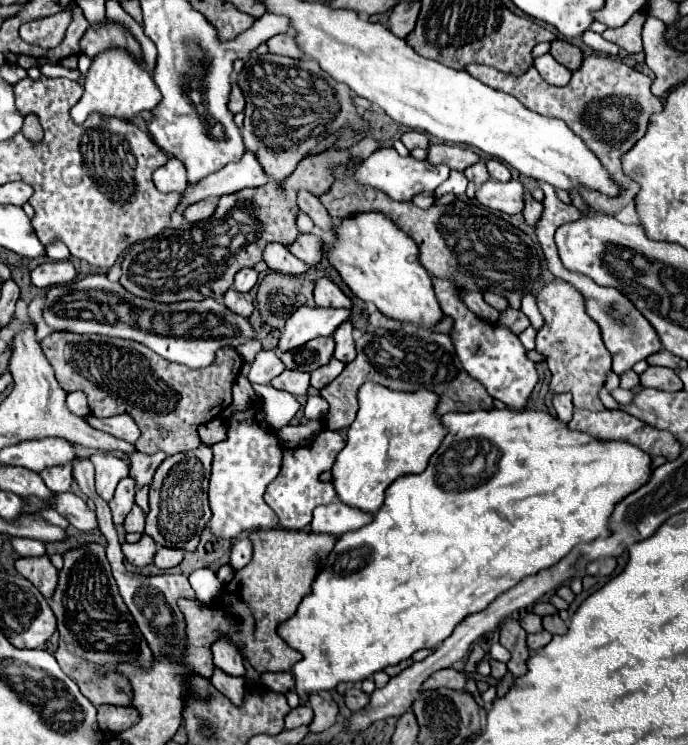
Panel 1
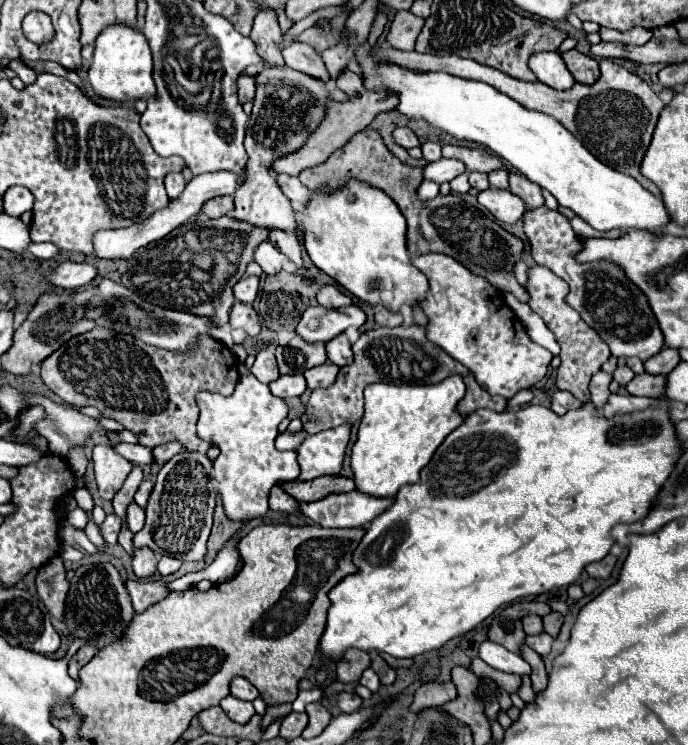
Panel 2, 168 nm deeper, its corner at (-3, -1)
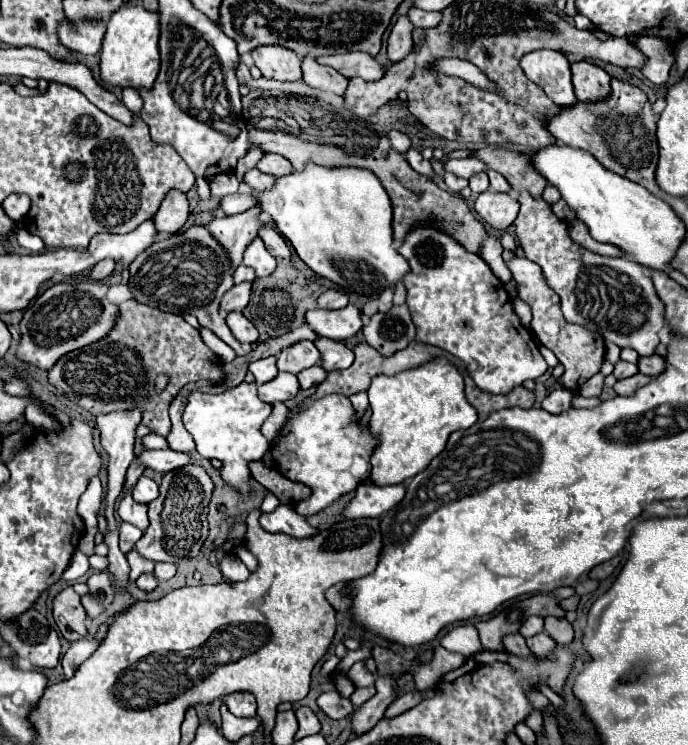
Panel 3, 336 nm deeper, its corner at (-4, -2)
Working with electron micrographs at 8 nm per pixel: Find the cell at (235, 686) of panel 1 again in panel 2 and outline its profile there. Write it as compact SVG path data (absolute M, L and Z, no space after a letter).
M233 696L223 698L219 706L229 716L229 720L233 720L237 724L247 724L247 720L251 720L251 716L255 714L255 708L251 702L243 702L243 700L237 700Z

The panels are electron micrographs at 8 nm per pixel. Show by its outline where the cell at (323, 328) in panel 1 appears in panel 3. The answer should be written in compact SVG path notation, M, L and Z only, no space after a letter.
M346 305L344 309L328 310L310 309L306 313L306 323L318 337L330 337L336 341L344 341L354 337L362 327L362 313L354 305Z

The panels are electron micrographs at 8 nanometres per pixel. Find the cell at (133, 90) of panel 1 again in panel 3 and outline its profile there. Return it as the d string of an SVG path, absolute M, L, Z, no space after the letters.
M124 5L118 11L114 11L106 23L106 35L102 41L100 51L100 77L104 83L118 85L118 87L134 87L134 89L150 89L160 67L160 55L158 55L158 15L152 11L146 11L142 5Z

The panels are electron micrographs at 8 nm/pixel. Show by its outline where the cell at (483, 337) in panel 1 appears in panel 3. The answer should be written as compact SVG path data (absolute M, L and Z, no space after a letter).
M416 227L414 233L410 233L398 247L398 251L410 263L410 273L404 277L404 285L408 291L406 303L416 325L418 341L440 347L462 359L476 387L494 395L510 393L510 389L522 385L526 379L538 379L548 371L548 363L540 355L532 333L520 323L518 315L514 313L512 299L508 297L504 283L490 271L482 257L468 253L448 235L430 227Z

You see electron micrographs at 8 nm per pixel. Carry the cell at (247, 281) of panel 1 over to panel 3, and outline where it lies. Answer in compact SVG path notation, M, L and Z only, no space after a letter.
M248 281L234 285L234 287L222 297L222 303L220 303L220 305L222 305L222 311L242 311L242 309L248 305L250 289L252 289L252 283L248 283Z

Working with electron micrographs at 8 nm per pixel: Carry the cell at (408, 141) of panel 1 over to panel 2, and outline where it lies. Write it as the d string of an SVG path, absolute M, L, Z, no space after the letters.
M395 128L395 130L393 130L393 140L395 140L399 146L403 146L403 148L419 146L417 136L415 136L413 130L409 130L409 128Z

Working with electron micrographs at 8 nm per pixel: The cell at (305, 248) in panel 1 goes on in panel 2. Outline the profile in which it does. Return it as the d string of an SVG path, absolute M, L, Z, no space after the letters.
M269 230L269 242L279 248L293 264L297 264L297 268L303 266L301 260L301 240L297 234L285 234L283 230Z

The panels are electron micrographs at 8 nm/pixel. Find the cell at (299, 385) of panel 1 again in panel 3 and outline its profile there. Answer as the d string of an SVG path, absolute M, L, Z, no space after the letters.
M278 373L272 381L264 383L258 387L258 397L266 403L276 403L276 401L288 401L294 399L296 393L300 391L298 377L292 373Z

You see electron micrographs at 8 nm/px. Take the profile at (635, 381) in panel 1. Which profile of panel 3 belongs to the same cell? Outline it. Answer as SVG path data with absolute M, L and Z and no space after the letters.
M618 361L616 365L614 365L614 377L616 379L624 379L624 377L632 377L632 375L636 375L638 373L638 367L636 365L632 365L632 363L626 363L626 361Z

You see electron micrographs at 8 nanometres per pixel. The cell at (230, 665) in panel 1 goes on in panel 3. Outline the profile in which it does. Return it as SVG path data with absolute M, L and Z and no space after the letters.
M236 691L224 697L224 703L236 717L254 717L256 715L256 697L248 691Z

